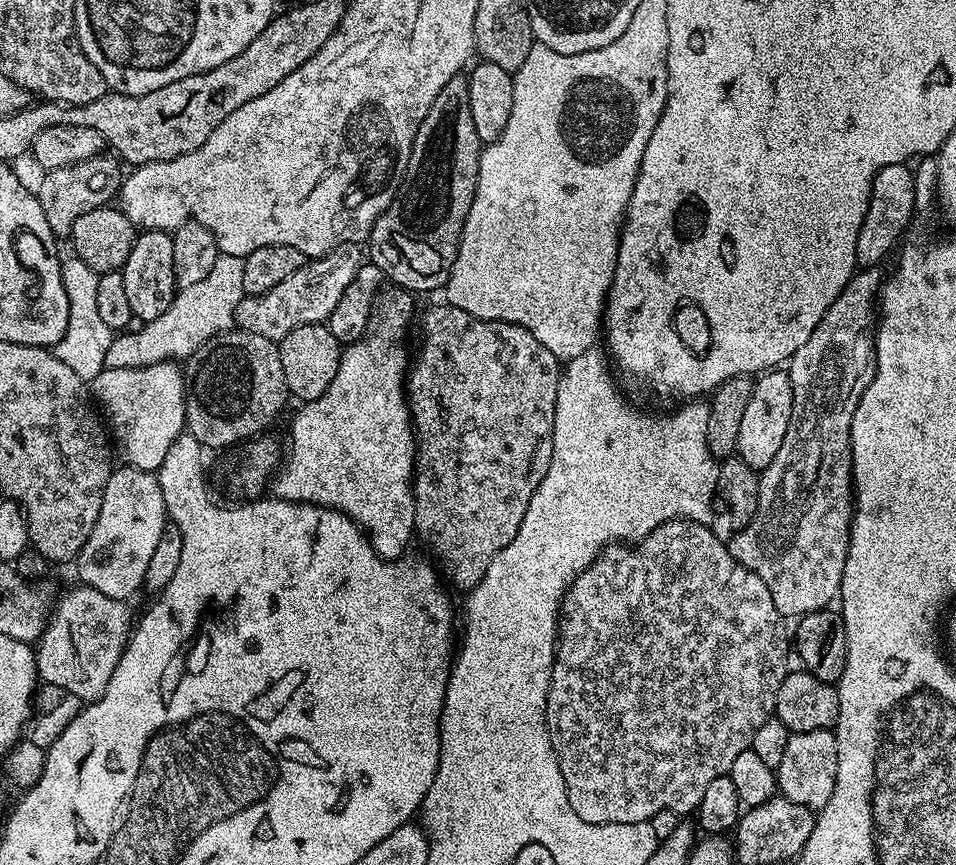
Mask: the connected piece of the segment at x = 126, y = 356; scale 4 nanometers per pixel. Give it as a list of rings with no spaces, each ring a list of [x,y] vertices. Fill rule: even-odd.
[[[220,254],[210,274],[194,286],[177,291],[166,314],[143,321],[137,332],[125,330],[113,335],[110,350],[106,350],[105,368],[140,368],[164,361],[184,362],[208,340],[231,332],[234,328],[233,312],[245,298],[242,286],[243,256]]]

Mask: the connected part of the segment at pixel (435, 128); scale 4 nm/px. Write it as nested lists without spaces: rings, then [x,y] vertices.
[[[457,74],[450,78],[450,82],[446,82],[446,86],[442,86],[442,94],[434,98],[414,138],[408,168],[400,182],[400,191],[366,236],[368,252],[372,255],[369,256],[371,263],[378,265],[395,287],[419,294],[432,292],[435,288],[443,289],[447,285],[454,258],[460,249],[460,235],[464,223],[468,220],[468,211],[476,193],[481,151],[482,141],[474,130],[474,118],[470,118],[468,78],[467,75]]]

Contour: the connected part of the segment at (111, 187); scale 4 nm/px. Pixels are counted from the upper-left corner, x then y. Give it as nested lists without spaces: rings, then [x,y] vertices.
[[[101,154],[94,158],[86,158],[86,162],[78,162],[74,166],[53,168],[43,173],[40,188],[35,189],[37,200],[42,206],[42,214],[46,214],[46,222],[50,222],[53,232],[57,234],[71,233],[78,218],[90,214],[90,210],[111,205],[117,199],[122,183],[122,164],[115,155]]]

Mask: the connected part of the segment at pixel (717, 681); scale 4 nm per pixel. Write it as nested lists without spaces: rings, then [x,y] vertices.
[[[668,520],[635,546],[617,542],[603,548],[596,556],[596,561],[576,576],[575,582],[568,585],[564,594],[556,660],[552,663],[546,702],[550,742],[554,746],[574,814],[591,824],[629,824],[643,820],[650,822],[658,810],[695,813],[702,802],[702,794],[706,794],[706,786],[710,786],[714,778],[728,775],[730,766],[734,766],[734,758],[738,758],[742,750],[752,747],[758,726],[773,719],[778,686],[782,686],[790,671],[790,632],[784,629],[784,624],[785,617],[780,615],[778,606],[774,606],[774,598],[770,598],[766,582],[739,564],[727,543],[715,536],[708,524],[699,524],[696,520]]]

